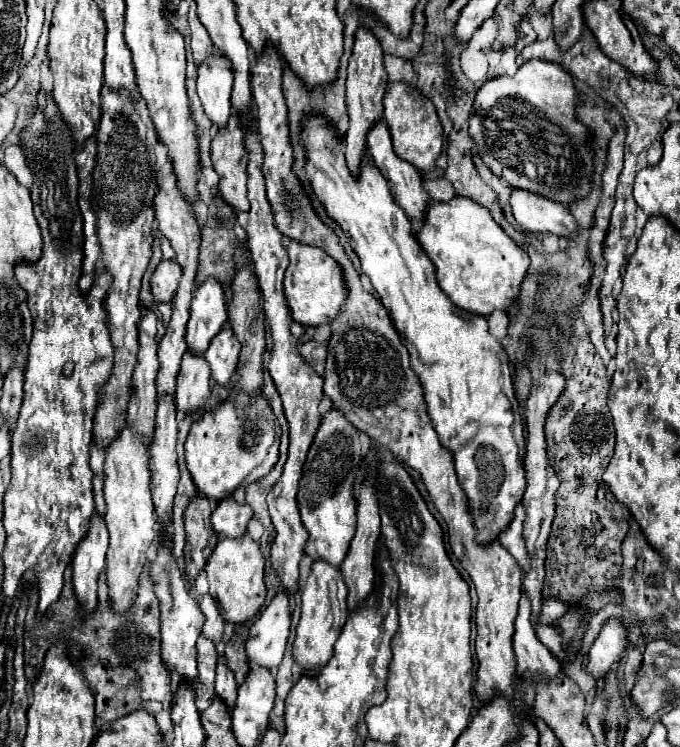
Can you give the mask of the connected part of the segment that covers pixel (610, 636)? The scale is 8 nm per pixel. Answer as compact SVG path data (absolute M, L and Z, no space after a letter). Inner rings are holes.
M611 619L609 623L603 625L599 637L595 639L595 643L591 647L585 671L591 677L603 679L609 673L609 669L613 669L621 661L621 655L625 653L627 643L629 643L627 627L621 625L619 621Z

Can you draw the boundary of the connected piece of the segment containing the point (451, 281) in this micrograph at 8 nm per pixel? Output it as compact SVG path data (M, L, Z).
M453 197L447 203L431 201L417 239L435 265L439 287L457 307L487 317L495 309L507 313L517 303L529 255L493 221L485 207L465 197Z

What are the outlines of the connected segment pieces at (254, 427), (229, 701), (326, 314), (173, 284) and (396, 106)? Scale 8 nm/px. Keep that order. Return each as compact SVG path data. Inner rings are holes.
M235 393L223 403L219 403L215 409L209 409L203 413L199 421L193 423L187 441L185 441L185 463L187 469L195 481L195 487L209 499L225 499L229 497L239 485L245 485L251 481L251 473L257 471L257 481L265 477L279 457L279 437L281 427L271 411L269 401L263 397L263 393Z
M219 657L219 665L217 665L215 695L227 705L229 711L233 711L235 699L237 699L237 683L235 683L235 677L233 677L231 669L225 665L225 659L223 657Z
M295 241L289 243L287 255L289 267L285 271L283 289L293 321L313 327L333 321L333 315L337 315L341 305L345 303L345 281L341 279L341 267L329 255L325 255L323 249L311 245L307 247Z
M161 261L151 275L151 293L155 301L169 303L177 291L181 279L181 267L175 261Z
M399 81L389 83L383 105L385 105L383 119L389 127L395 153L403 161L415 165L417 169L435 169L435 159L441 155L443 147L443 127L433 103L421 91Z

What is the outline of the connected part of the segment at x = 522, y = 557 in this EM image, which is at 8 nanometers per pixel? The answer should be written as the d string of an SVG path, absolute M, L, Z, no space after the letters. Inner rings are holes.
M517 505L515 509L515 517L511 521L511 525L499 535L499 543L517 559L517 563L521 565L521 569L529 569L529 553L525 549L525 541L521 537L521 529L523 529L523 511L521 505Z

